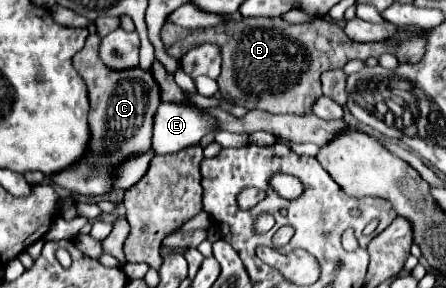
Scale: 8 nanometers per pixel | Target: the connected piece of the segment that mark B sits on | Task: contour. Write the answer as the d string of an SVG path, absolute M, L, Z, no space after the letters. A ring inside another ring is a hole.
M248 17L198 29L182 29L174 23L164 23L162 43L172 57L174 49L194 49L204 43L218 45L222 53L222 73L218 79L220 97L228 103L246 109L262 109L272 115L310 115L314 99L322 95L318 93L320 75L328 69L342 69L350 59L364 61L366 57L378 57L388 51L402 61L414 63L424 53L422 39L410 39L398 49L390 49L384 43L352 41L338 23L328 19L290 25L280 17Z

